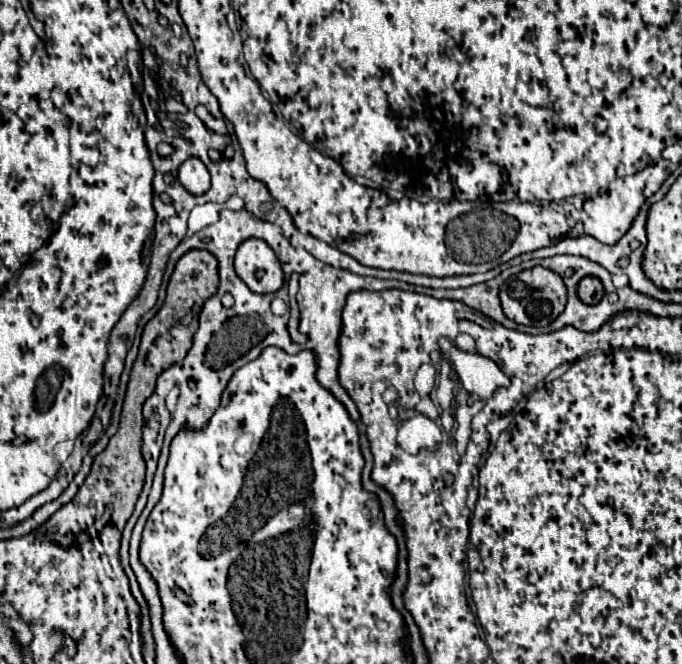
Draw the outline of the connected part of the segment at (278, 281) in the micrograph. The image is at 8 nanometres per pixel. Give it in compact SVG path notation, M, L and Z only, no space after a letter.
M249 238L237 248L235 272L255 294L277 292L285 282L275 252L259 238Z

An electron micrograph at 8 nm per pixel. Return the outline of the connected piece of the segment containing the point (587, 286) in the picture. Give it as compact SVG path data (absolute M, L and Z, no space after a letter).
M585 276L585 278L579 282L577 294L579 294L579 298L581 298L583 304L599 304L605 292L603 292L603 284L601 284L599 278Z

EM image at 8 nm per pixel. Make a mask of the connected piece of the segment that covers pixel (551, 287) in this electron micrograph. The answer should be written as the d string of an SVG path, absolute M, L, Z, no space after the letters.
M535 266L531 270L523 270L521 274L507 278L501 286L499 298L501 298L503 312L507 318L515 320L517 324L543 328L543 326L549 326L563 312L565 302L567 302L567 290L559 274L543 266Z

